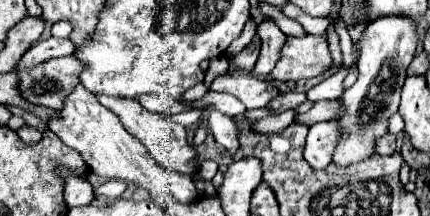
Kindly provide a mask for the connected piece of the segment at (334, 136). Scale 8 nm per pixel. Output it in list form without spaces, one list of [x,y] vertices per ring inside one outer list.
[[[334,120],[330,122],[318,122],[310,126],[308,138],[306,138],[306,148],[304,148],[304,158],[314,170],[322,170],[330,164],[332,160],[332,150],[338,140],[338,124]]]

